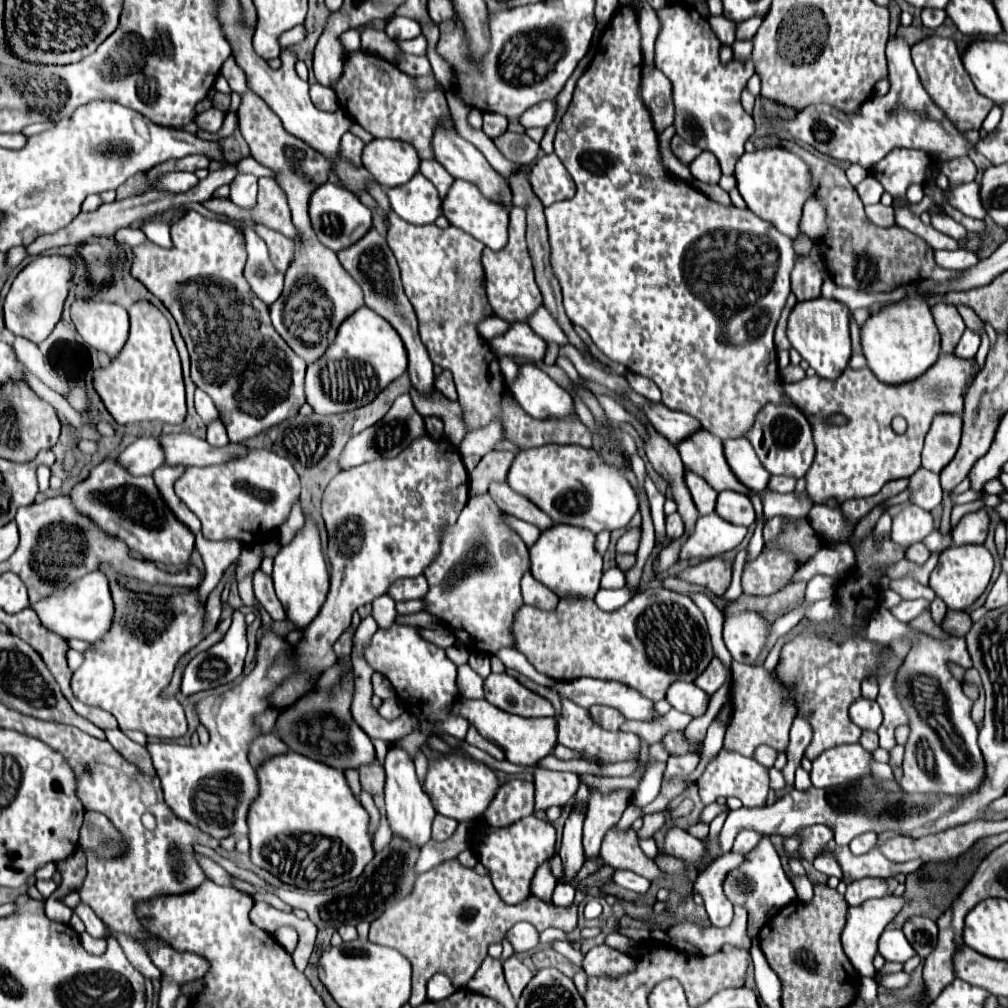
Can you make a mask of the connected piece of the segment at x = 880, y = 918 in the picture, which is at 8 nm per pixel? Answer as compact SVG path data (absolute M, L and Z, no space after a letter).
M886 895L886 897L880 897L880 899L868 899L858 907L850 907L848 923L842 931L842 947L844 947L844 953L848 955L850 963L858 969L858 973L862 977L872 977L876 973L872 961L874 961L874 955L878 953L878 939L880 939L884 927L900 913L904 903L906 903L904 897Z

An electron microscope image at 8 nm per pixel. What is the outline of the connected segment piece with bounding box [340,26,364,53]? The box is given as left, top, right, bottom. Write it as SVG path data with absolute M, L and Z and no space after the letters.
M361 26L358 29L350 29L348 33L340 35L340 41L342 41L346 53L350 53L350 51L358 51L358 49L360 49L360 31L363 28L364 26Z

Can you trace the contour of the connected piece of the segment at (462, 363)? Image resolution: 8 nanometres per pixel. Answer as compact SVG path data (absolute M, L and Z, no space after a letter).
M394 211L388 213L388 221L388 247L398 261L404 291L416 309L422 343L426 345L434 365L452 371L468 431L484 427L484 423L490 423L496 415L500 415L500 423L504 423L504 439L518 445L518 449L532 449L548 443L576 443L592 447L592 433L580 419L572 419L572 423L564 423L564 419L532 419L518 403L508 403L508 399L504 399L506 385L498 357L478 333L478 323L488 317L484 315L484 307L492 311L486 295L480 295L480 279L484 279L480 255L484 245L458 227L418 227L406 223Z

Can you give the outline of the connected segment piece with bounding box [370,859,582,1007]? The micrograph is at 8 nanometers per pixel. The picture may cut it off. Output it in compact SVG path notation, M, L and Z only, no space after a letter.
M450 859L450 861L444 861L436 867L432 867L426 873L418 875L416 883L414 883L412 891L406 895L406 899L400 899L400 903L394 903L392 907L388 907L388 911L384 911L384 915L380 915L376 921L372 921L370 941L376 945L392 947L392 949L400 951L410 961L410 965L412 965L412 995L410 995L408 1003L410 1003L410 1007L418 1007L418 1005L422 1005L422 997L426 995L426 983L434 973L446 973L456 989L466 987L468 981L472 979L472 975L476 973L476 969L482 965L486 951L488 951L488 945L500 943L504 939L506 931L518 921L532 923L538 933L542 933L546 927L556 927L556 929L562 929L564 933L570 933L578 925L580 901L582 899L576 897L570 907L556 907L548 901L538 899L536 895L530 895L526 899L526 903L508 905L498 897L490 877L482 877L474 869L460 867L460 863L456 863L456 859Z

